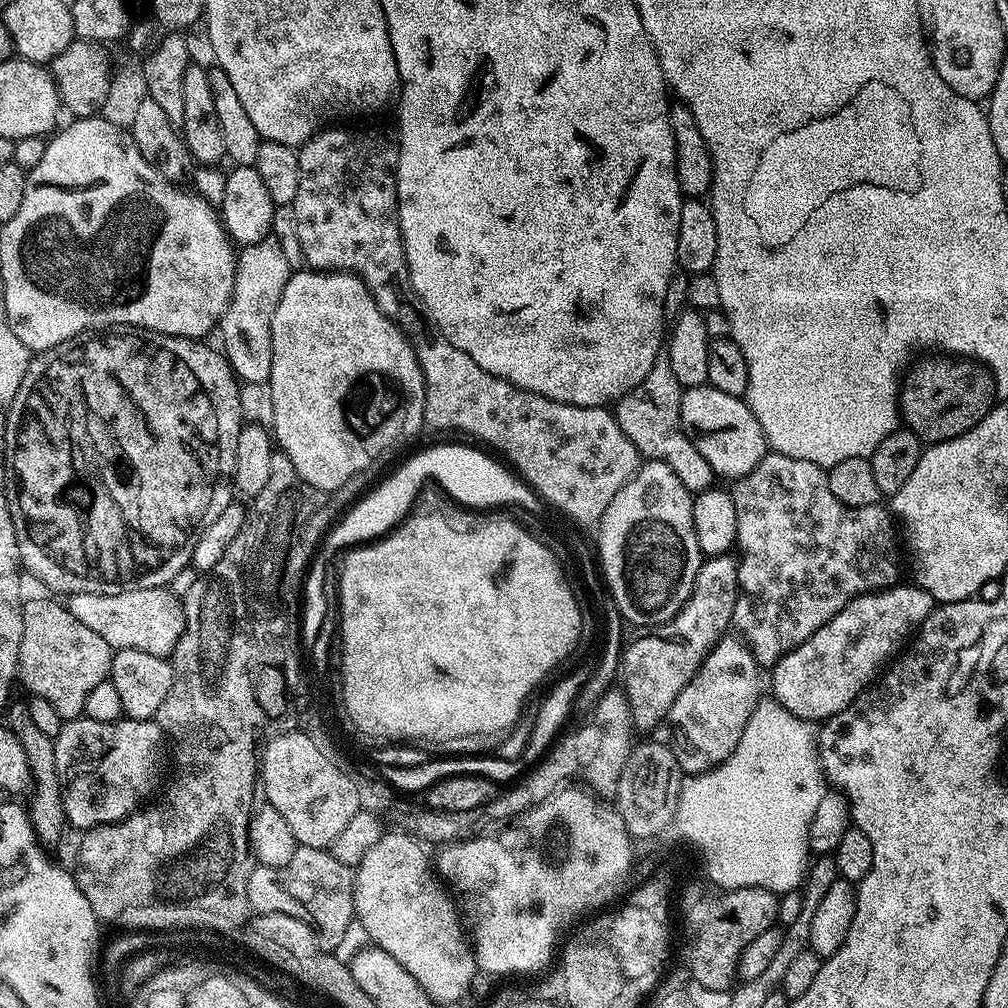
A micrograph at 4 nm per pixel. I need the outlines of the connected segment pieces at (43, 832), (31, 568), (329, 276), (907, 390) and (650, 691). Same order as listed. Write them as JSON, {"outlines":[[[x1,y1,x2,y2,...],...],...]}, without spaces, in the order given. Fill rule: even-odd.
{"outlines":[[[13,699,6,709,6,715,8,715,7,727,11,728,12,733,22,742,22,750,26,750,26,758,32,767,32,777,34,779,34,791,31,793,31,796,33,795,32,808,30,807,32,829,36,832,41,845,56,844,59,842,64,828,66,829,66,821,64,818,62,785,60,775,56,769,56,759,54,758,56,745,53,737,42,734,42,730,38,730,38,725,30,719,30,710,23,699]],[[117,326,117,327,114,327,114,328,109,328,109,329,107,329,107,330,93,330,93,331,91,331,91,332,80,332,80,333,78,333,78,335,76,335,76,336,75,336,75,337,74,337,74,338,70,338,70,339,69,339,69,340,67,340,67,341,66,341,66,342,62,342,62,343,61,343,61,344,59,344,59,345,58,345,58,346,54,346,54,347,53,347,53,348,47,348,47,349,46,349,46,351,45,351,45,352,42,352,42,353,39,353,39,354,36,354,36,355,33,355,33,356,32,356,32,357,31,357,31,359,29,359,29,362,28,362,28,369,27,369,27,370,26,370,26,374,25,374,25,375,24,375,24,377,23,377,23,378,22,378,22,382,21,382,21,383,20,383,20,385,19,385,19,386,18,386,18,394,14,394,14,398,13,398,13,399,12,399,12,401,10,401,10,403,9,403,9,404,8,404,8,405,7,405,7,408,6,408,6,411,8,411,8,417,6,417,6,418,5,418,5,420,4,420,4,476,5,476,5,478,6,478,6,479,8,479,8,481,6,481,6,487,7,487,7,490,8,490,8,509,9,509,9,510,10,510,10,518,11,518,11,519,12,519,12,521,13,521,13,522,14,522,14,534,15,534,15,535,16,535,16,537,17,537,17,538,18,538,18,550,19,550,19,551,20,551,20,563,21,563,21,565,22,565,22,568,23,568,23,571,24,571,24,572,25,572,25,573,27,573,27,575,28,575,28,572,29,572,29,574,30,574,30,575,32,575,32,576,33,576,33,578,34,578,34,579,36,579,36,580,41,580,41,582,42,582,42,583,44,583,44,584,45,584,45,586,46,586,46,587,48,587,48,588,49,588,49,590,50,590,50,591,52,591,52,592,49,592,49,593,52,593,52,594,60,594,60,593,56,593,56,592,64,592,64,593,63,593,63,594,71,594,71,593,73,593,73,592,89,592,89,593,90,593,90,594,122,594,122,593,123,593,123,592,125,592,125,591,126,591,126,590,142,590,142,589,143,589,143,588,162,588,162,587,165,587,165,586,168,586,168,585,169,585,169,584,170,584,170,582,171,582,171,580,172,580,172,579,173,579,173,578,174,578,174,576,175,576,175,575,176,575,176,574,178,574,178,572,179,572,179,571,182,571,182,569,183,569,183,568,186,568,186,567,189,567,189,565,191,565,191,562,192,562,192,555,193,555,193,554,194,554,194,546,195,546,195,545,196,545,196,543,197,543,197,542,198,542,198,538,202,538,202,534,206,534,206,530,210,530,210,526,214,526,214,522,215,522,215,520,217,520,217,518,218,518,218,514,222,514,222,510,226,510,226,506,227,506,227,505,228,505,228,504,230,504,230,503,233,503,233,500,234,500,234,489,233,489,233,487,232,487,232,471,233,471,233,470,234,470,234,466,235,466,235,465,236,465,236,451,237,451,237,450,238,450,238,434,239,434,239,433,240,433,240,429,241,429,241,427,242,427,242,417,241,417,241,412,240,412,240,404,239,404,239,394,240,394,240,390,241,390,241,387,242,387,242,384,241,384,241,381,239,381,239,380,237,380,237,378,236,378,236,374,235,374,235,372,233,372,233,370,232,370,232,367,230,367,230,365,228,365,228,360,227,360,227,358,225,358,225,357,224,357,224,355,223,355,223,354,221,354,221,353,220,353,220,352,219,352,219,351,217,351,217,349,216,349,216,352,215,352,215,350,214,350,214,349,212,349,212,348,211,348,211,346,210,346,210,345,208,345,208,344,204,344,204,343,208,343,208,342,201,342,201,341,200,341,200,340,187,340,187,339,186,339,186,338,185,338,185,336,167,336,167,335,166,335,166,334,162,334,162,333,161,333,161,332,151,332,151,330,150,330,150,329,148,329,148,328,130,328,130,327,127,327,127,326]],[[301,270,293,271,286,282,286,290,282,290,282,298,278,298,278,310,274,310,272,323,272,369,268,383,273,391,274,418,271,427,274,429,274,440,279,451,285,452,294,462,294,470,310,482,318,491,331,494,341,487,352,474,366,471,373,467,375,460,405,432,412,436,424,423,424,375,420,369,420,360,416,357,416,349,412,347,411,339,396,325,395,320,378,306,372,297,372,290,360,279,350,272,333,272,331,270]],[[926,358,912,374,903,379,900,392,900,414,903,423,911,428,921,441,929,445,941,444,943,440,958,438,966,430,970,430,994,407,994,385,989,369,971,358]],[[732,554,707,557,696,575,696,585,690,598,672,620,644,630,637,640,625,643,618,665,619,675,624,676,622,689,628,697,632,722,637,729,652,728,667,717,674,706,674,698,694,678,702,662,719,640,723,640,732,624,736,596,740,592,737,557]]]}

